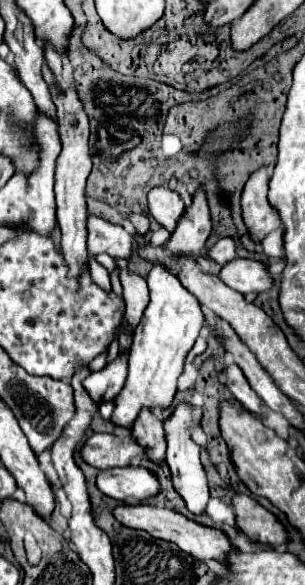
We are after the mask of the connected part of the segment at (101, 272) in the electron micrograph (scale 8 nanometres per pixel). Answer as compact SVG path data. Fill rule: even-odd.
M93 256L89 258L89 266L91 266L91 278L93 278L93 282L95 282L99 288L103 288L105 292L111 292L112 287L111 282L109 282L107 270L105 270L103 266L99 266Z

